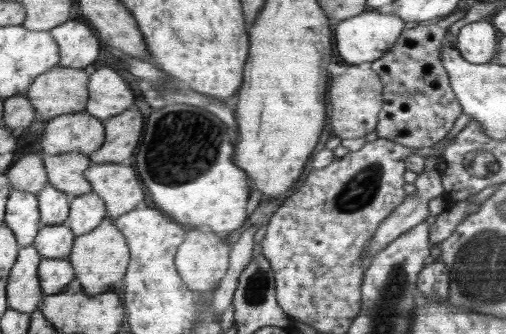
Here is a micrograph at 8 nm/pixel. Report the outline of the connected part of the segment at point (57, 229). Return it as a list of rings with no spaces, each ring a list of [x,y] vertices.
[[[64,223],[43,225],[37,233],[33,246],[40,251],[41,258],[57,258],[69,260],[69,255],[75,242],[75,235]]]

